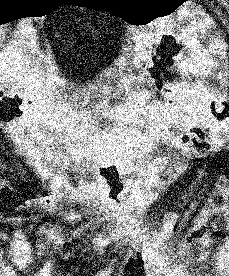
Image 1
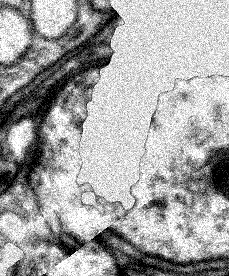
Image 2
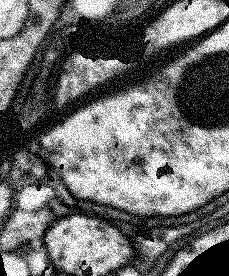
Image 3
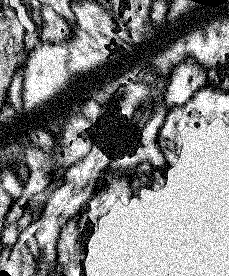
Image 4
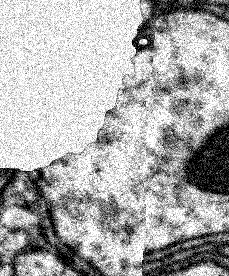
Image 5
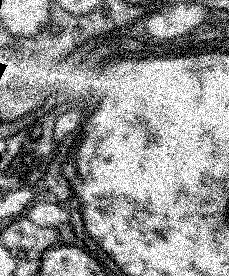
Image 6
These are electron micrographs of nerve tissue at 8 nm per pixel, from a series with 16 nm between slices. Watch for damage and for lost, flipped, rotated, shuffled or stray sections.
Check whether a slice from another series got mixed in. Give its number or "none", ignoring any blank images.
4

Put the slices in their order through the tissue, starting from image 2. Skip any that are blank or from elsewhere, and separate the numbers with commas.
2, 3, 5, 6, 1

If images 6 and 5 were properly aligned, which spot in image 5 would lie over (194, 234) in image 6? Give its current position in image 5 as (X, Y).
(160, 192)

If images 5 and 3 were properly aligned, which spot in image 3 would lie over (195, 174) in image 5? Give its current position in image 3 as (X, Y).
(191, 110)

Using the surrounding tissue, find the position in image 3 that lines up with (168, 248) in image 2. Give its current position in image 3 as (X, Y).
(165, 203)

